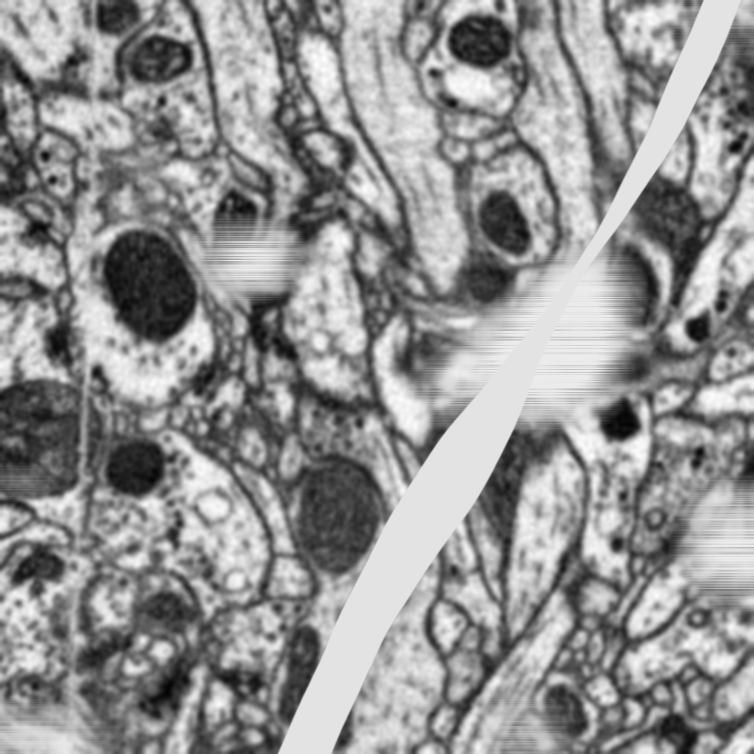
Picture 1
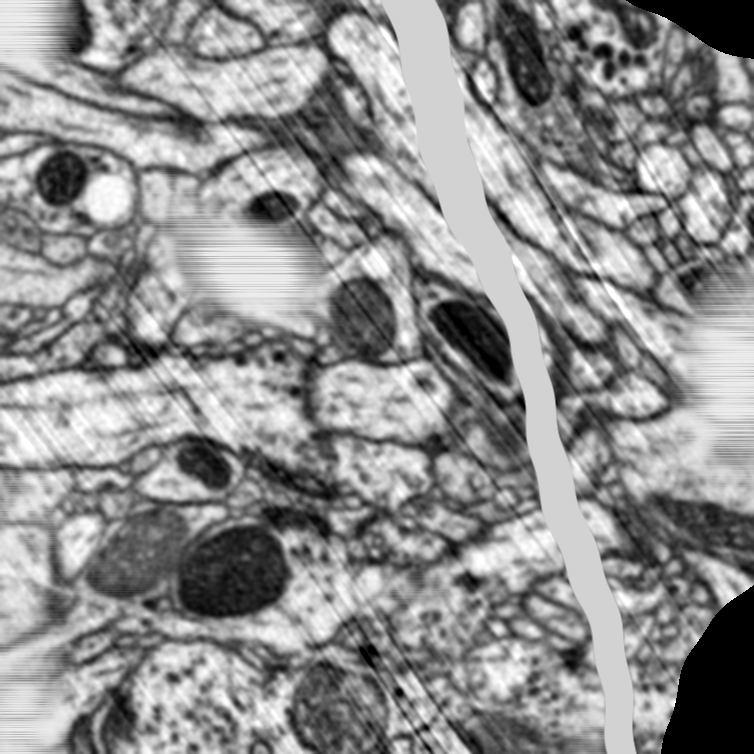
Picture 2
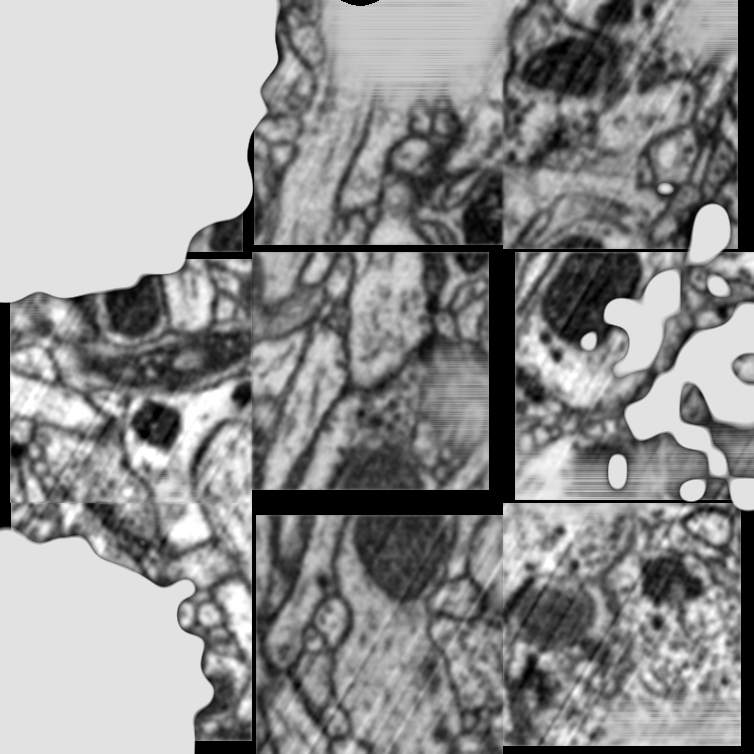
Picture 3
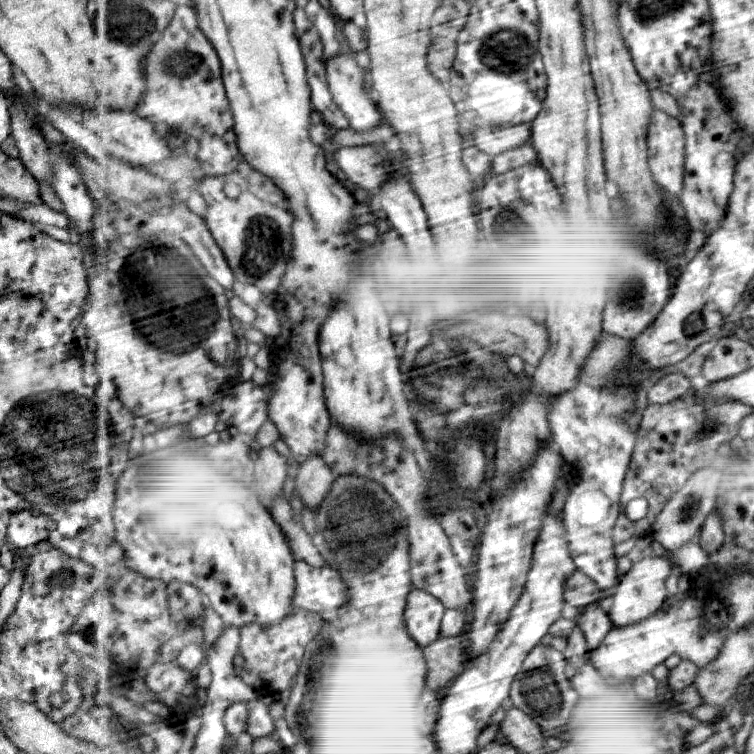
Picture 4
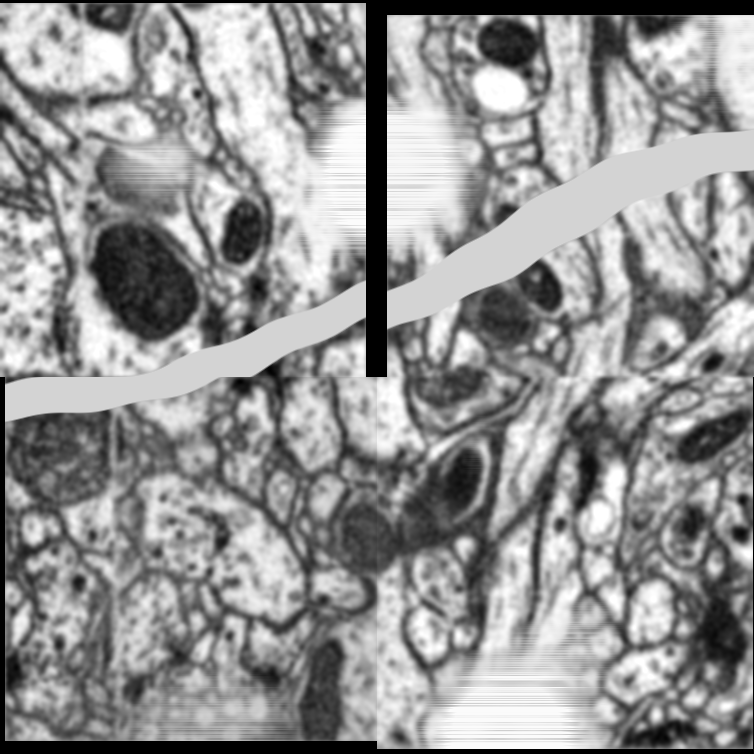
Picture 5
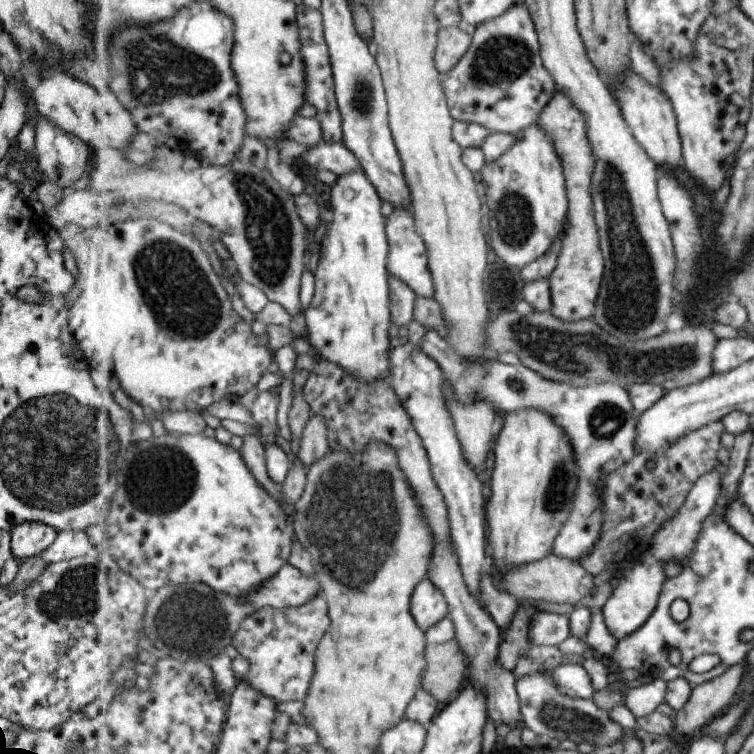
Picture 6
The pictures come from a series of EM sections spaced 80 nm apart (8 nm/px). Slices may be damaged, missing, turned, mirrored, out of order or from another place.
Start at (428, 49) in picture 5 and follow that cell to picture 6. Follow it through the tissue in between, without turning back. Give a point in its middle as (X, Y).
(454, 44)

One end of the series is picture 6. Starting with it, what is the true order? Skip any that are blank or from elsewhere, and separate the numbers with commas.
6, 3, 1, 4, 5, 2

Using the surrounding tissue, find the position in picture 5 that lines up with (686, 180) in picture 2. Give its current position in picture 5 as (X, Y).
(653, 644)

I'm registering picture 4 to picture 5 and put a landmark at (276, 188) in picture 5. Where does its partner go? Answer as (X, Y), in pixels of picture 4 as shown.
(295, 205)

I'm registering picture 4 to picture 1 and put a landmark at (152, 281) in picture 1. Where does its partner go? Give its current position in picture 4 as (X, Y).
(173, 292)

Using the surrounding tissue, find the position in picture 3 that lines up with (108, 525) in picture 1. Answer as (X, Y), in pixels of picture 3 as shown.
(608, 529)

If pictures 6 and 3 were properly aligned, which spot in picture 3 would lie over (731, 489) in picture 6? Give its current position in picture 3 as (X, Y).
(31, 496)

